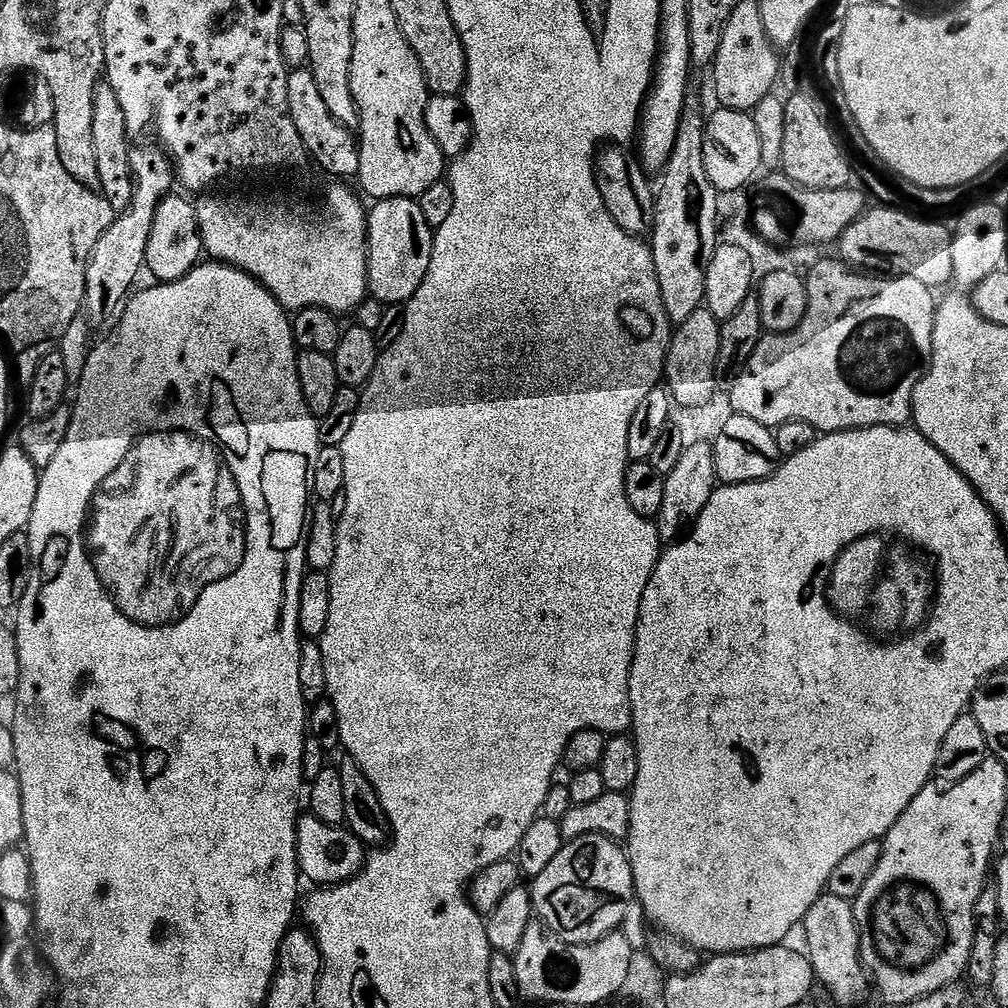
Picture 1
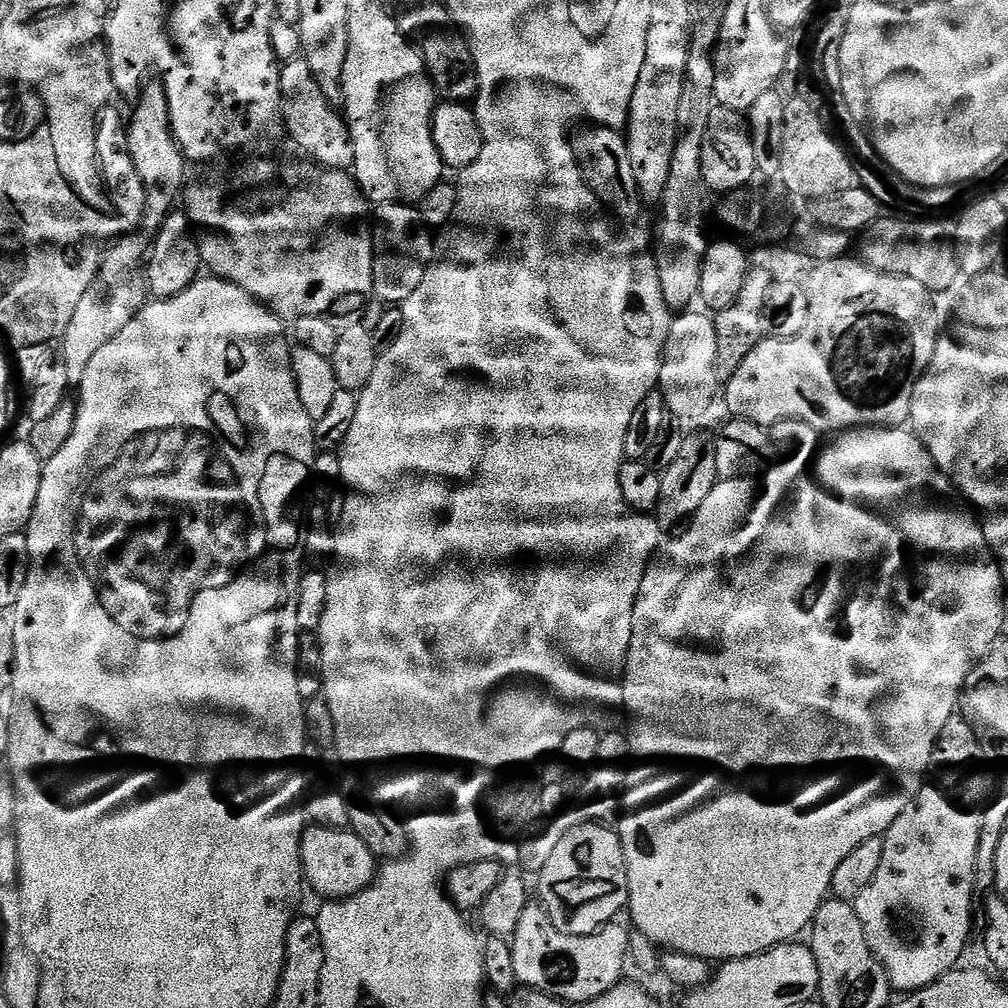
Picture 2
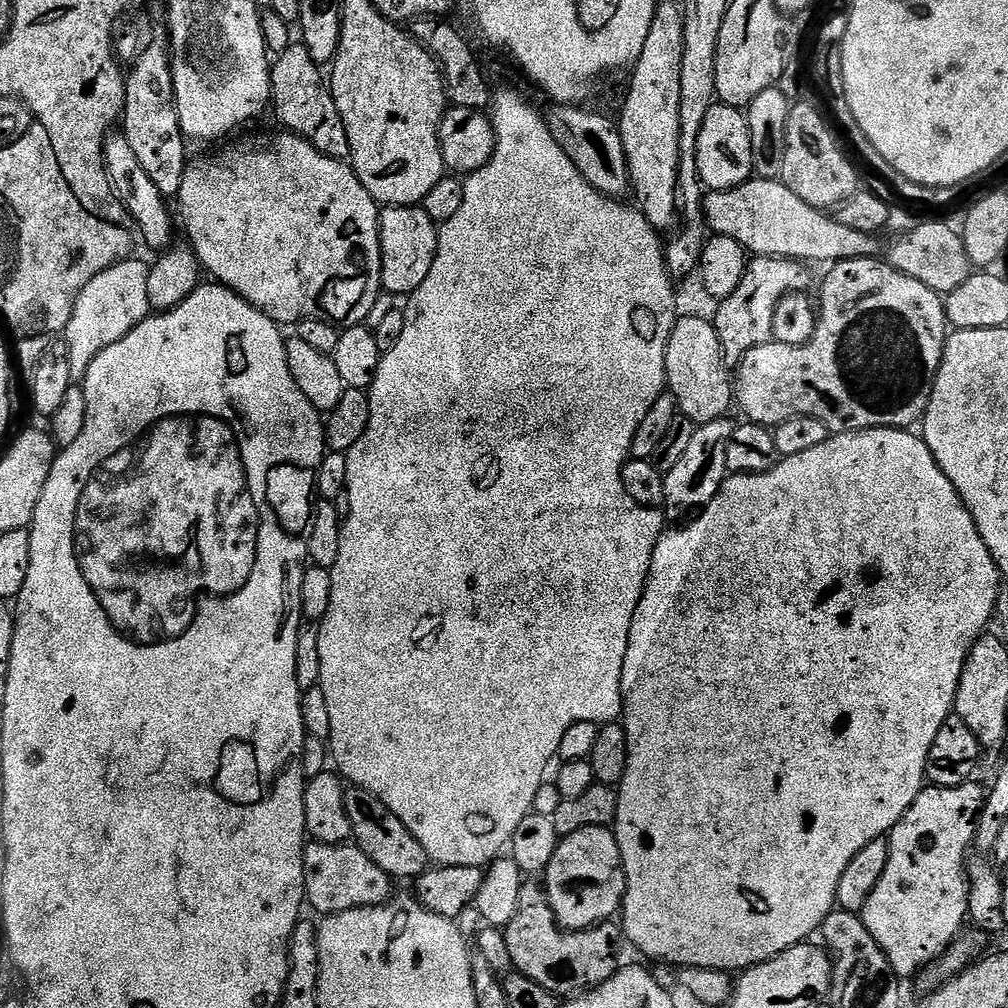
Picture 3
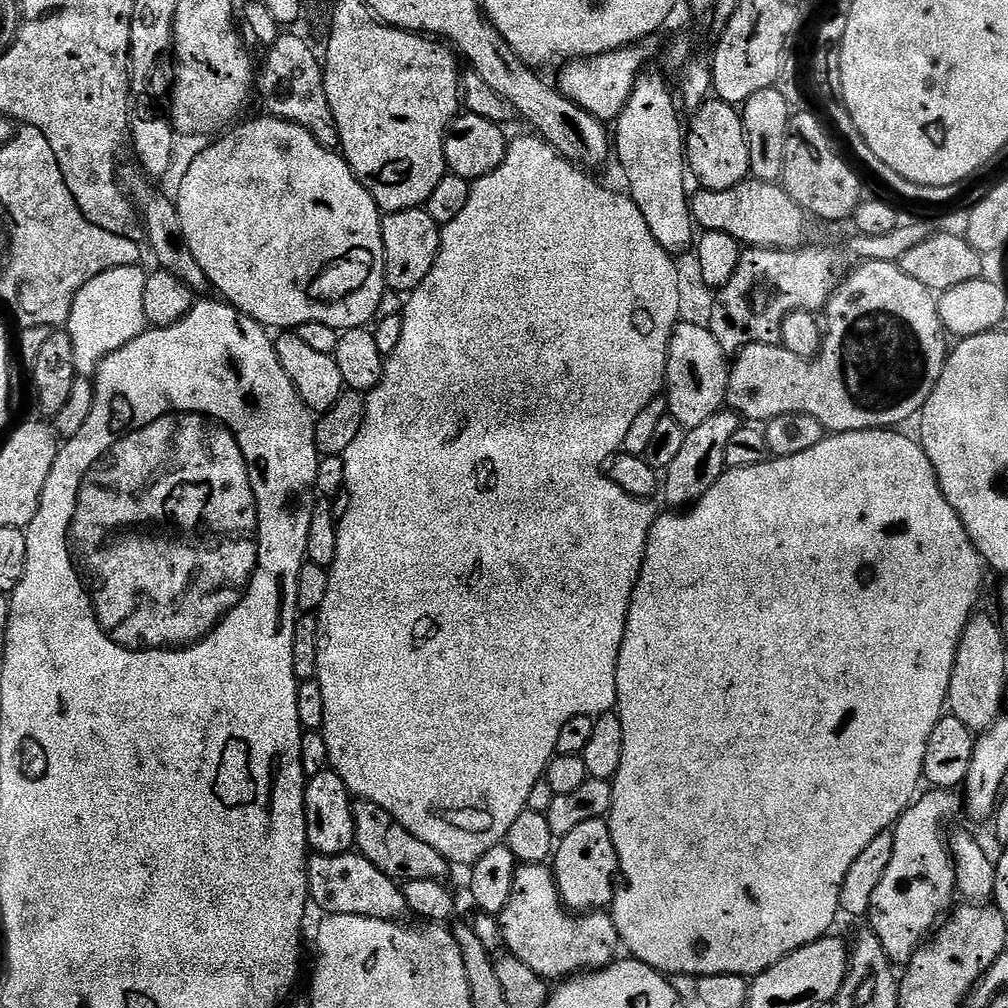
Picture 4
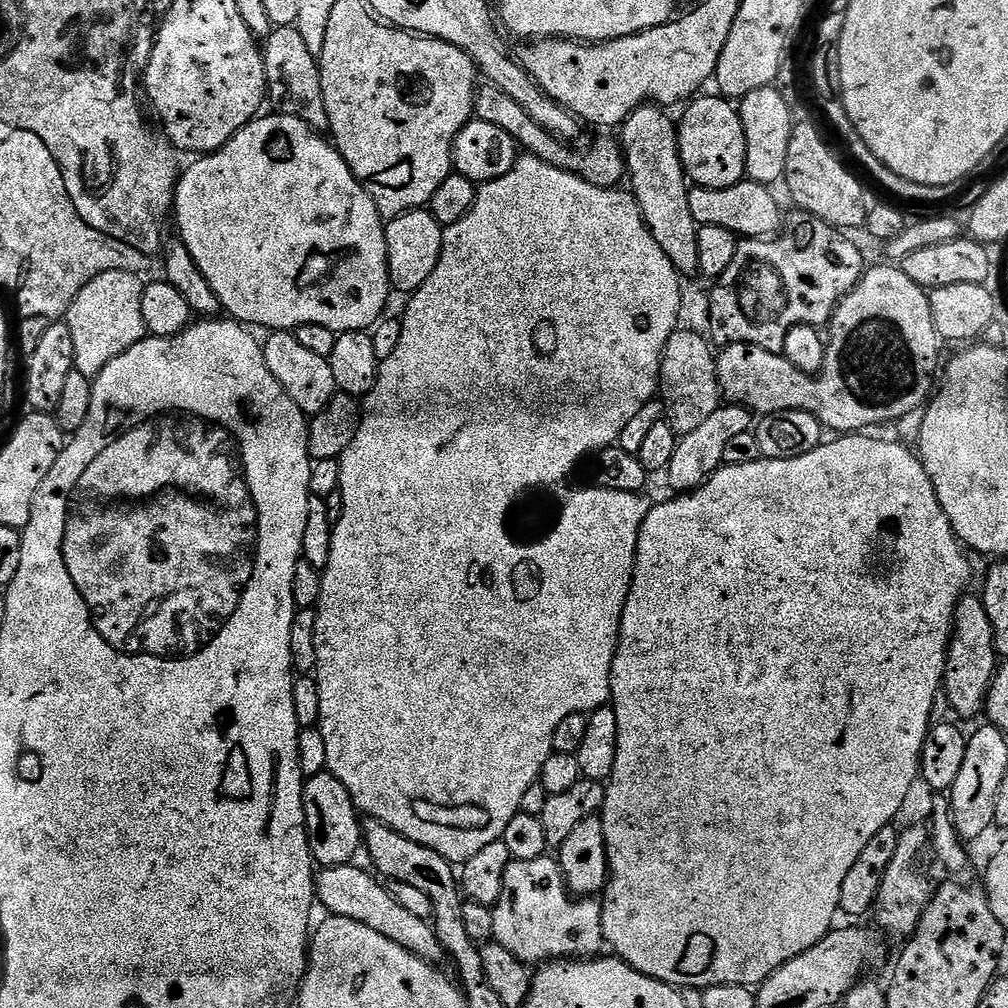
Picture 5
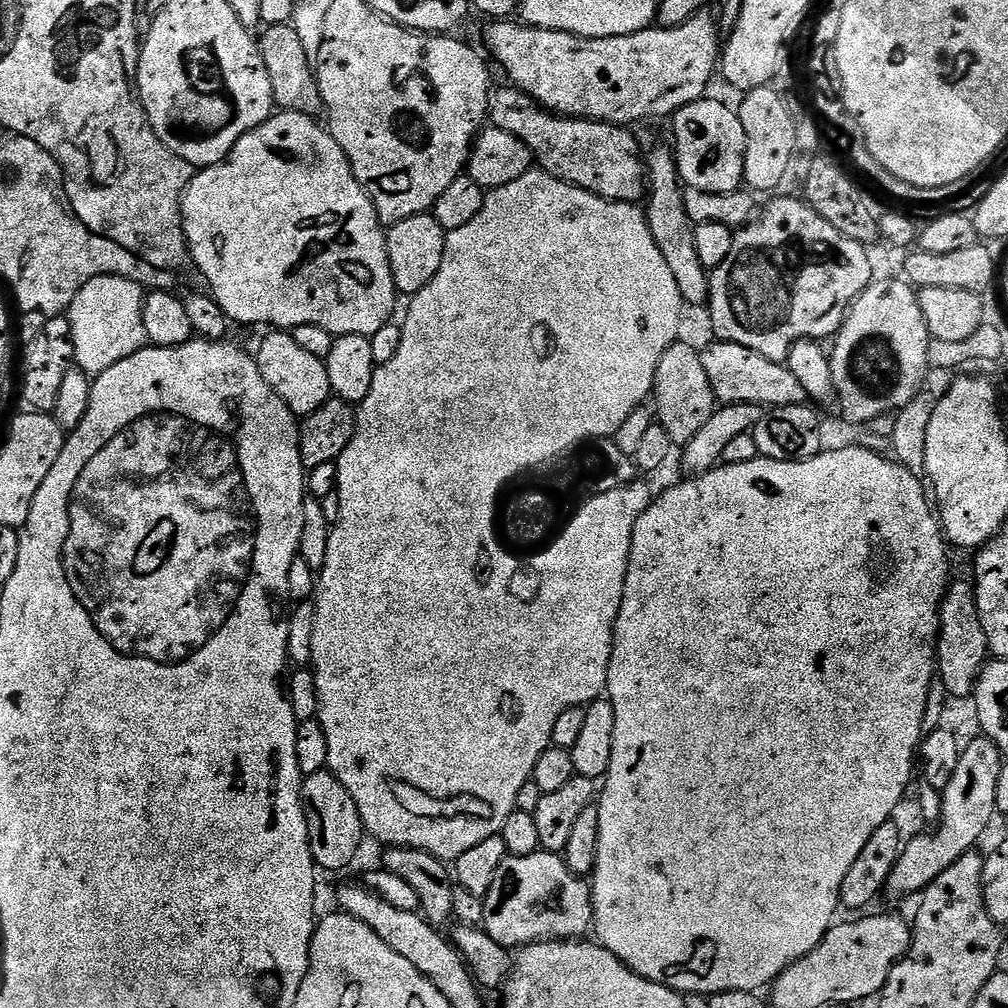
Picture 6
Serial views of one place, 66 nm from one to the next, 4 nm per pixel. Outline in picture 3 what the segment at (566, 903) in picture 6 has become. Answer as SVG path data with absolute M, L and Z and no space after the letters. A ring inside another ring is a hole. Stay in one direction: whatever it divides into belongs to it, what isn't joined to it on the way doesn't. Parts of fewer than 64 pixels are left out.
M525 883L518 898L518 910L504 932L506 946L510 946L512 968L557 998L571 998L605 984L622 964L620 943L623 945L626 937L621 925L605 922L582 932L561 928L552 913L547 891L536 884Z

